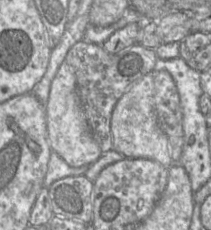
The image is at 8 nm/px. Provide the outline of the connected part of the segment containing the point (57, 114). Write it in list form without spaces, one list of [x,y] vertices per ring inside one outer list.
[[[66,61],[60,65],[51,82],[45,112],[49,145],[69,166],[91,165],[100,158],[102,151],[87,123],[77,91],[76,76]]]

